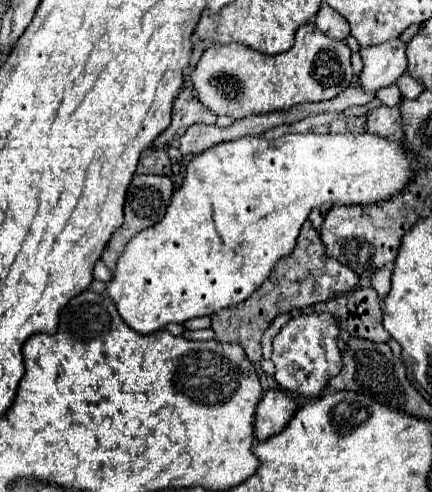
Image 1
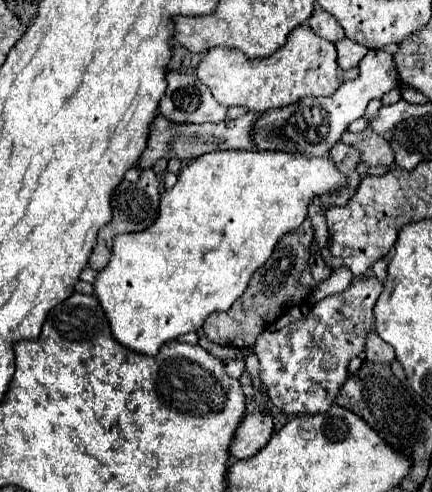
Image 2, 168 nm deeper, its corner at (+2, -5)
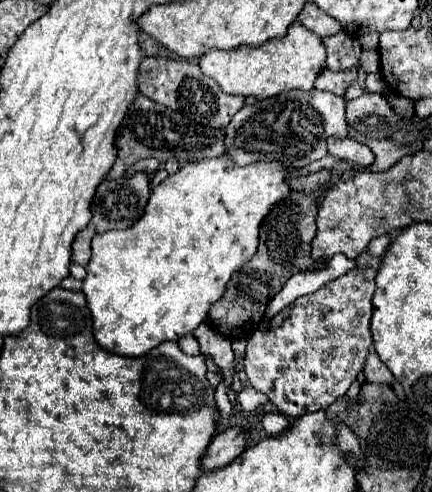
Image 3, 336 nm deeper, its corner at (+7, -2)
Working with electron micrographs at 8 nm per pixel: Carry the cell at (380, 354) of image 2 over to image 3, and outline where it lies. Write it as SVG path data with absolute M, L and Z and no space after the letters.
M372 349L368 359L366 359L366 369L364 369L364 377L368 383L378 383L378 385L392 385L394 383L394 375L388 371L388 367L380 361L380 357L376 355L376 351Z

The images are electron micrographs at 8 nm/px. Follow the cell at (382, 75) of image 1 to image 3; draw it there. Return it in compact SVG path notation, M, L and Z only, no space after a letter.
M288 91L270 99L244 105L242 111L224 129L224 145L232 161L238 165L272 161L284 167L304 167L312 161L326 157L326 139L330 135L348 137L348 123L344 115L346 99L328 91Z

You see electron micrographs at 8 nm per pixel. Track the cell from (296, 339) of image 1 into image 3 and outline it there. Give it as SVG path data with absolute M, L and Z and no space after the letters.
M354 267L350 269L348 273L344 273L342 277L326 283L324 287L320 287L318 291L310 293L310 295L302 295L298 297L294 303L292 303L292 311L290 311L290 317L274 331L254 331L250 337L248 337L248 347L246 347L246 375L252 383L254 389L258 389L260 393L266 393L270 397L270 401L278 407L280 413L288 415L288 417L302 417L304 413L314 413L314 411L320 411L320 409L326 409L330 403L334 403L336 399L344 397L348 387L356 381L358 373L364 369L364 363L366 363L366 357L368 357L368 351L372 347L372 335L370 335L370 317L372 317L372 295L374 295L374 277L376 277L376 271L370 269L370 267Z

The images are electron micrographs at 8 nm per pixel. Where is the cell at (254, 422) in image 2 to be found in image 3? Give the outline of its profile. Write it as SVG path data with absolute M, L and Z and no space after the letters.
M238 427L218 433L210 441L208 451L200 459L202 471L220 469L220 467L232 463L236 457L240 457L244 447L246 447L246 433L242 433Z

